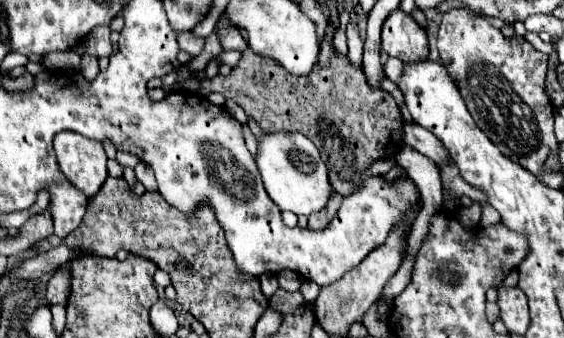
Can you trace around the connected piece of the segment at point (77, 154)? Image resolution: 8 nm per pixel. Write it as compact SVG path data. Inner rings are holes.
M73 131L57 133L53 139L57 161L67 179L93 197L107 179L107 155L99 141Z

